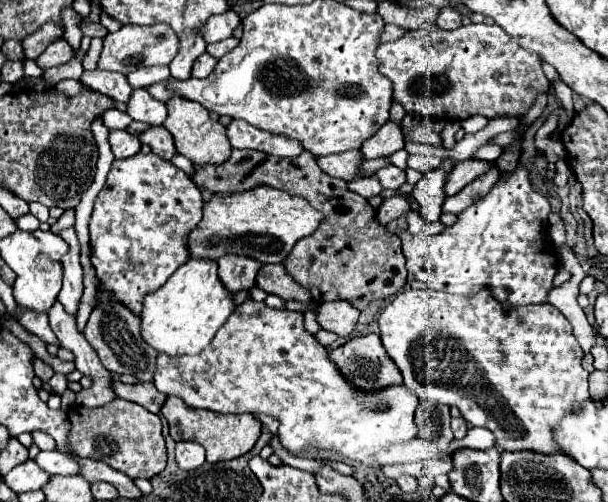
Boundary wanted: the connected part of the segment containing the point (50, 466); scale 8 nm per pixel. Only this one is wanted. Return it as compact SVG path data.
M58 450L40 452L34 462L48 474L78 474L78 464Z

